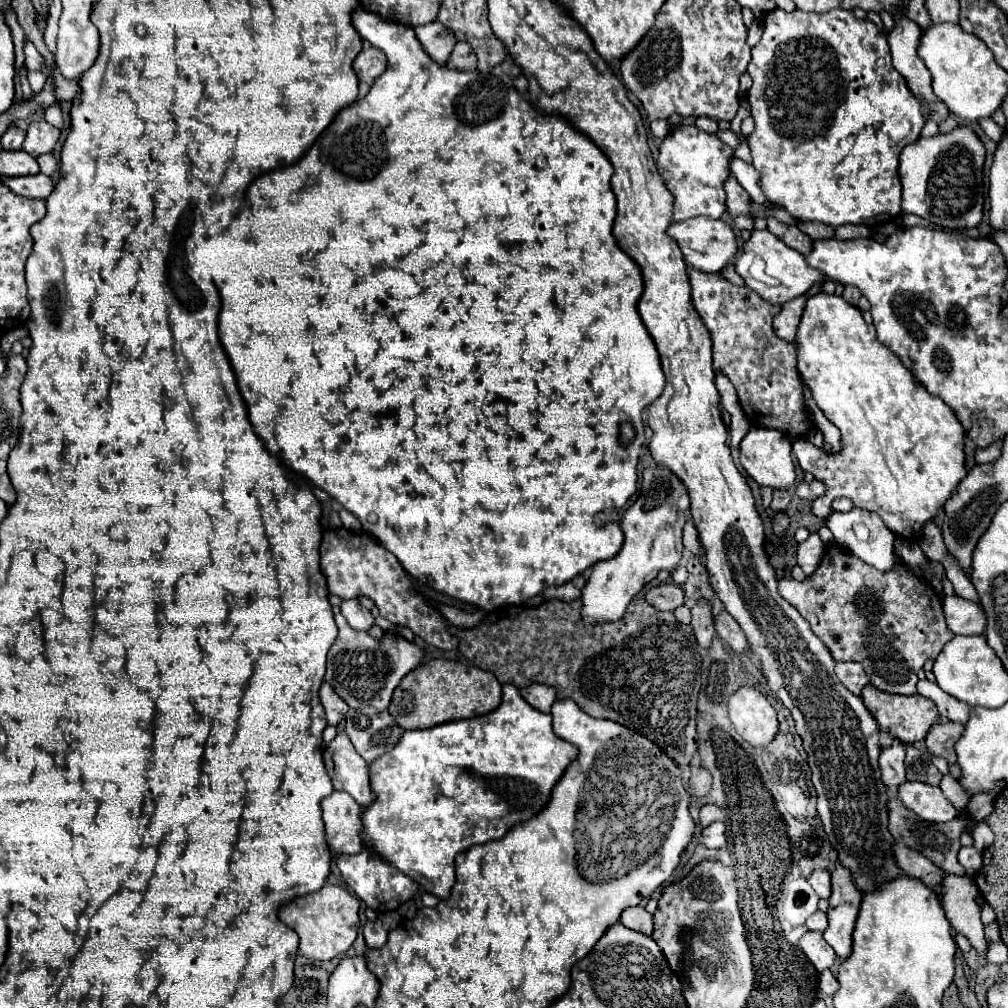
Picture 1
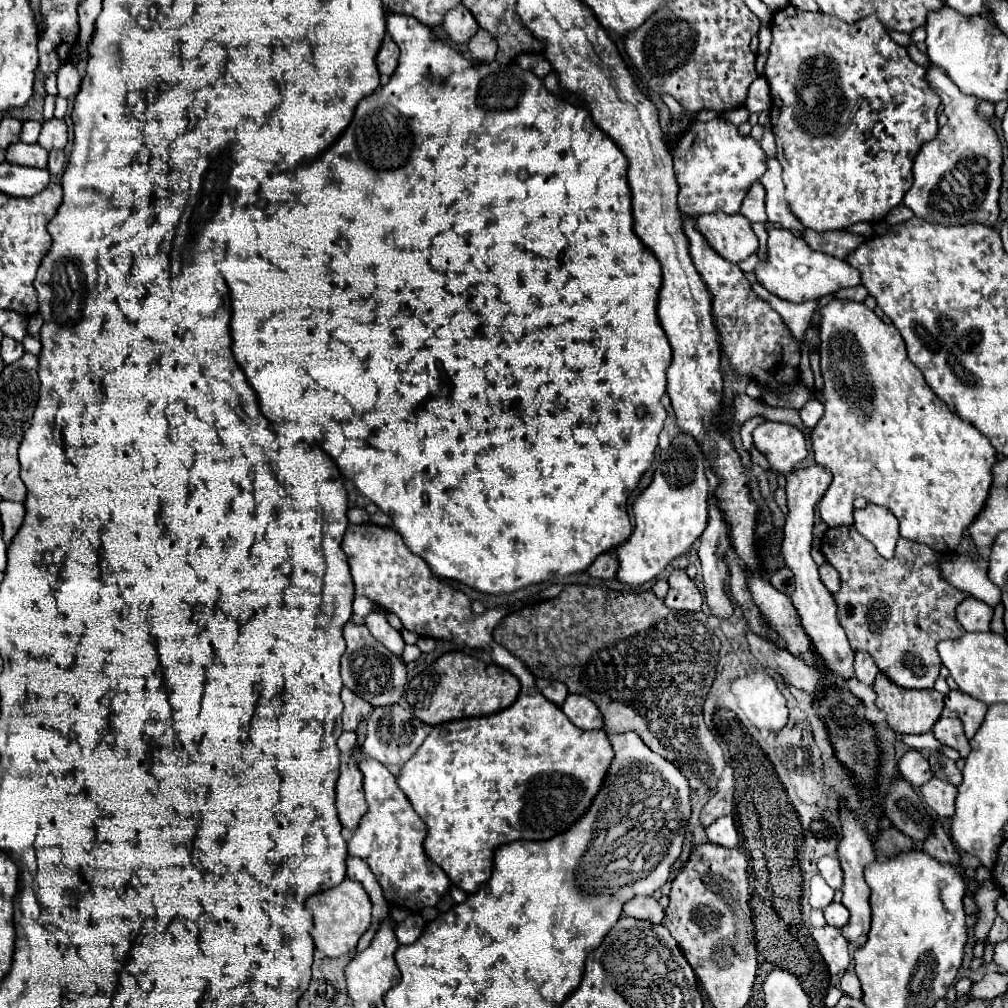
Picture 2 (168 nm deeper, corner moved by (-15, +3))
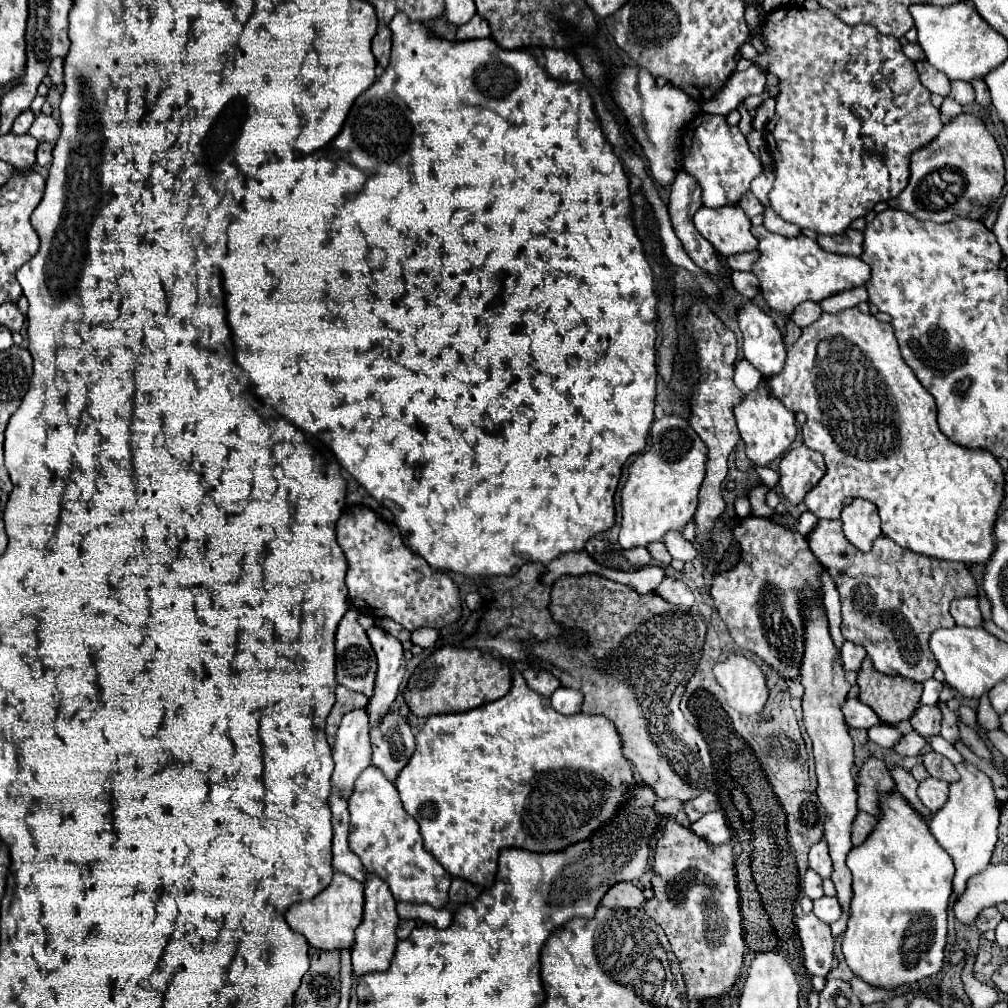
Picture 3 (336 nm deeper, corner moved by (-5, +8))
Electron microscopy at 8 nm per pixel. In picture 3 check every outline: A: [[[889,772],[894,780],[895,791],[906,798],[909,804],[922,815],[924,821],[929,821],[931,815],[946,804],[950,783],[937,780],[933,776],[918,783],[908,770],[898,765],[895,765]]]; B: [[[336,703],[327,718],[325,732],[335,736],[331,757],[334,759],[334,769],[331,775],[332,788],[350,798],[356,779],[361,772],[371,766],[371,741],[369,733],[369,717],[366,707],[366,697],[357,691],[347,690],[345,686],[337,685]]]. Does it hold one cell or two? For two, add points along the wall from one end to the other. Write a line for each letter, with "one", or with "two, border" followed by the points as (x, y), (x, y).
A: two, border (919, 783), (916, 789), (917, 797), (931, 814)
B: two, border (365, 706), (356, 707), (348, 711), (341, 718), (335, 735)

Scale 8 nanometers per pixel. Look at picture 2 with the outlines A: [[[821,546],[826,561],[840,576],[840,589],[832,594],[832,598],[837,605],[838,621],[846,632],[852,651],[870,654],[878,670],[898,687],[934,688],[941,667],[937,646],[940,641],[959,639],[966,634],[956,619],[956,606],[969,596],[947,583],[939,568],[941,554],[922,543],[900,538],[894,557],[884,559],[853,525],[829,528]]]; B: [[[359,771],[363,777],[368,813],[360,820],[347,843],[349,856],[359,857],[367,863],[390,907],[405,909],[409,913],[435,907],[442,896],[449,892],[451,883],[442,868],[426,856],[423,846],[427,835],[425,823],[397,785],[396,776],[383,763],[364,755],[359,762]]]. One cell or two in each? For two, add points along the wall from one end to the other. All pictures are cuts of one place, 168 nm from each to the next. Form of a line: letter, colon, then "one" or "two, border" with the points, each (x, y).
A: one
B: one

